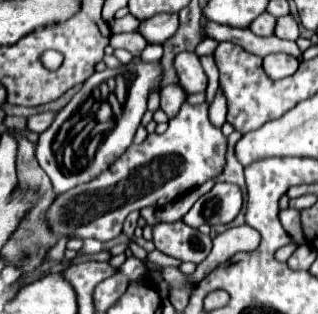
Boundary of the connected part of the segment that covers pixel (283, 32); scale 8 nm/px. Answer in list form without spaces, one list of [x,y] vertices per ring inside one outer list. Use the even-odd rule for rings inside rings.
[[[280,16],[276,18],[276,28],[274,34],[278,38],[286,38],[286,40],[296,40],[298,38],[298,24],[292,16]]]

